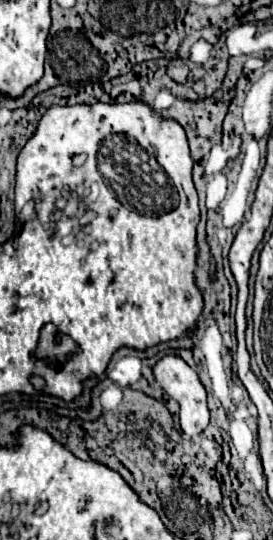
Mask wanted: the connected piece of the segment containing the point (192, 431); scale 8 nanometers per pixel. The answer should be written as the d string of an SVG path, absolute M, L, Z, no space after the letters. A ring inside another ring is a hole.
M164 356L154 366L156 382L180 404L184 420L180 420L186 436L198 436L210 422L210 410L206 404L206 390L198 374L176 356Z

